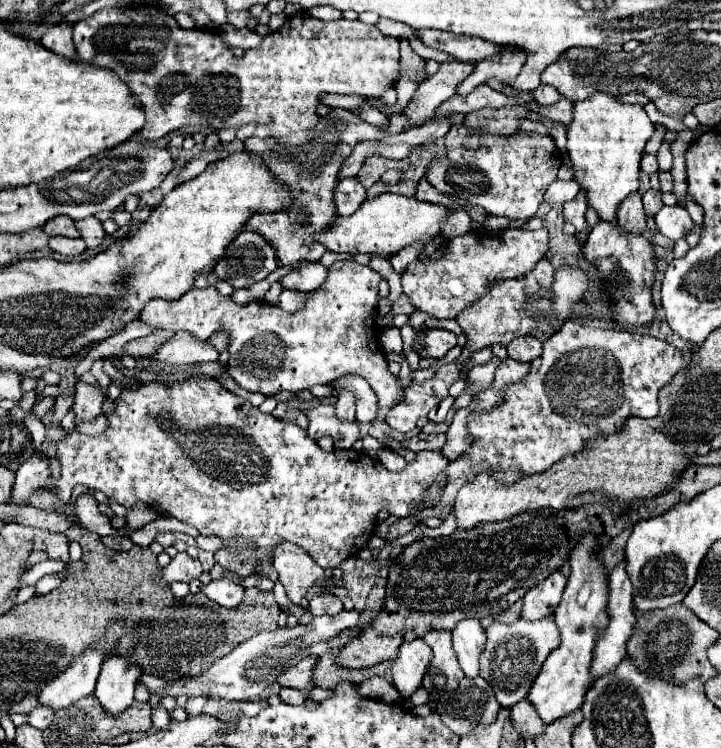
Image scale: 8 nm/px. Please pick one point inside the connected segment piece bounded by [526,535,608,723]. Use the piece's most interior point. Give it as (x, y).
(560, 688)

